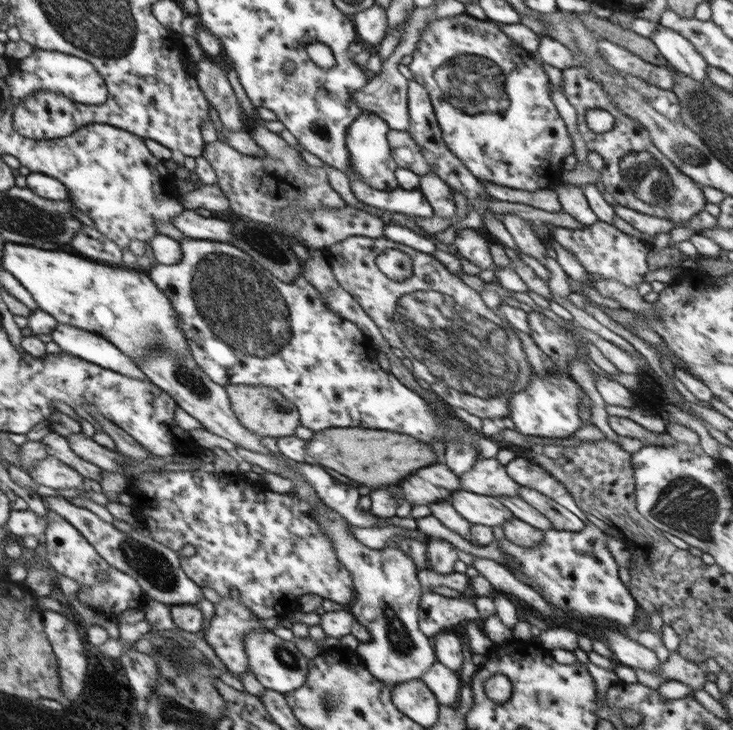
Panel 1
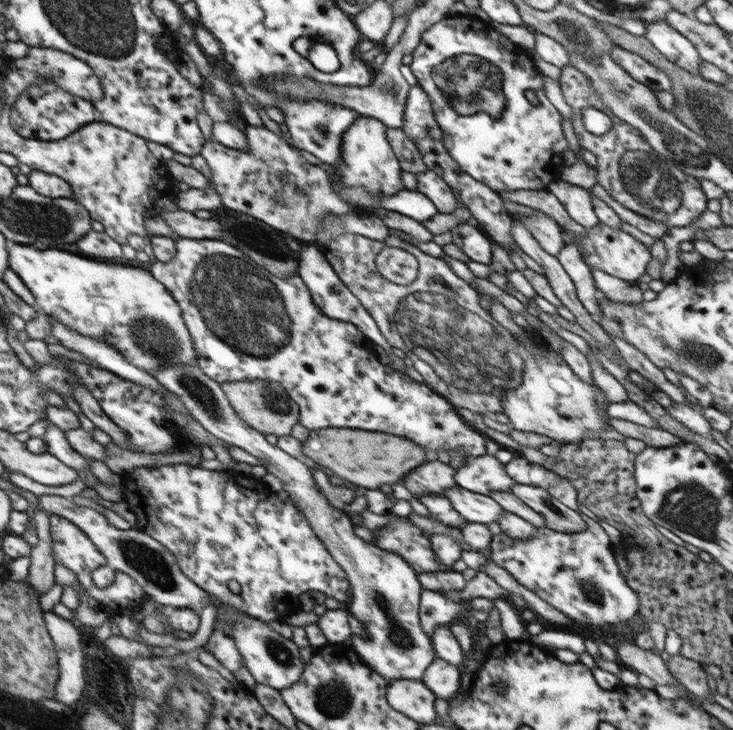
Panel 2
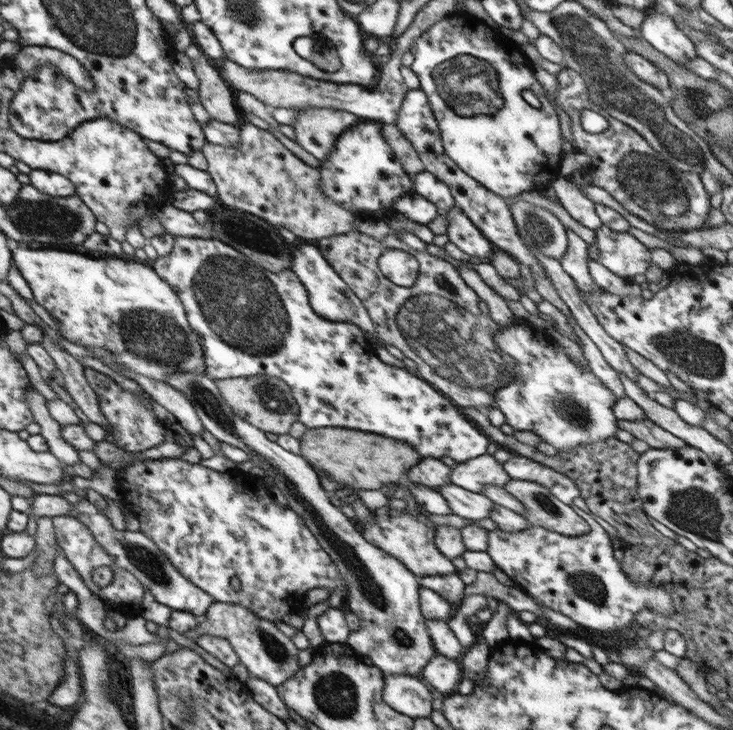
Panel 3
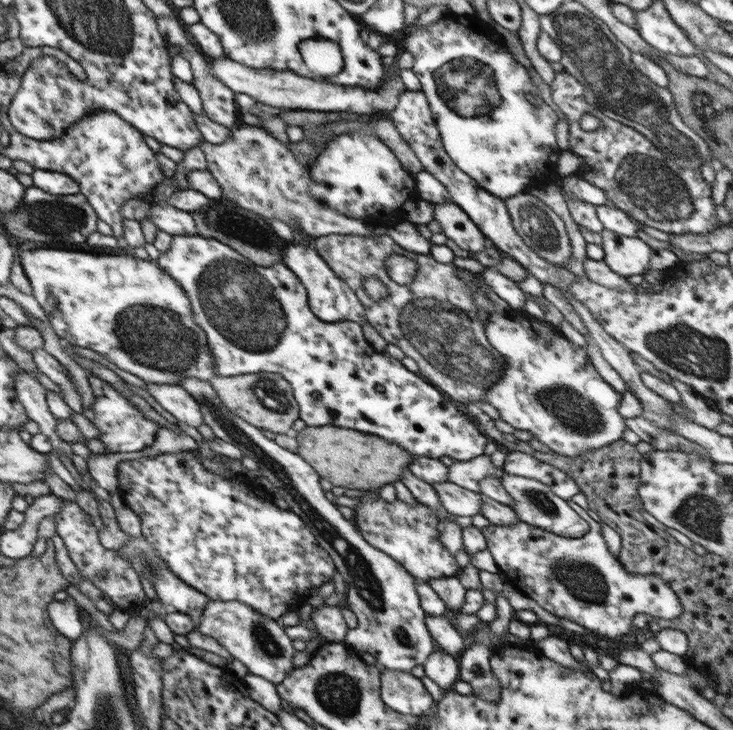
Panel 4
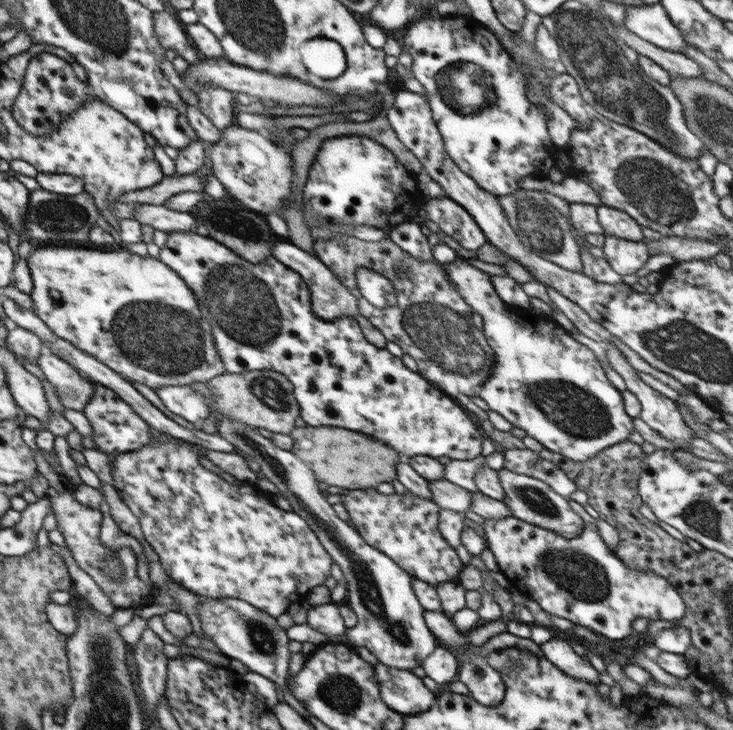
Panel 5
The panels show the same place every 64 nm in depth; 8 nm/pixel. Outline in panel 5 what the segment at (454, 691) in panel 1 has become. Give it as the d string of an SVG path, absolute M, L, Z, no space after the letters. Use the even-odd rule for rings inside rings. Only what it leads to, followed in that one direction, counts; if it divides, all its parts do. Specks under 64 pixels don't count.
M437 646L432 654L428 655L421 667L438 685L448 685L457 679L460 666L460 655L446 647Z

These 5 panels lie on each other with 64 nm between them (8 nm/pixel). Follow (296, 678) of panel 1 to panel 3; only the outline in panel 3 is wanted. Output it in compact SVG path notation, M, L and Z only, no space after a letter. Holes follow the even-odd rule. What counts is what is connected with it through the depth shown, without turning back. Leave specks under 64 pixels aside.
M214 601L205 612L206 620L196 626L196 634L212 635L228 640L236 651L238 660L248 668L248 673L272 686L279 687L301 670L298 661L299 649L290 637L278 630L274 621L264 620L244 608L241 603Z

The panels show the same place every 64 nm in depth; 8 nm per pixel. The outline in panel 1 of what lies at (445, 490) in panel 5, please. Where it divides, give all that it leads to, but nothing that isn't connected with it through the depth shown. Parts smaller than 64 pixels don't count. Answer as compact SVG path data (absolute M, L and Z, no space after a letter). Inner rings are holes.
M464 489L452 492L451 504L454 510L472 525L502 527L513 518L512 511L496 497L484 496Z

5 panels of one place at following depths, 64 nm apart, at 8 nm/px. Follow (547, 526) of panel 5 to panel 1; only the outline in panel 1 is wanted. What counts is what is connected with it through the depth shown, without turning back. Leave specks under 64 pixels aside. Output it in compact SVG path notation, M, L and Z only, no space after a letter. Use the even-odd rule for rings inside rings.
M520 486L518 496L544 514L552 522L553 529L555 530L581 532L586 526L568 508L564 508L564 506L558 504L555 500L542 494L542 492L538 492L538 490L534 490L534 488Z

